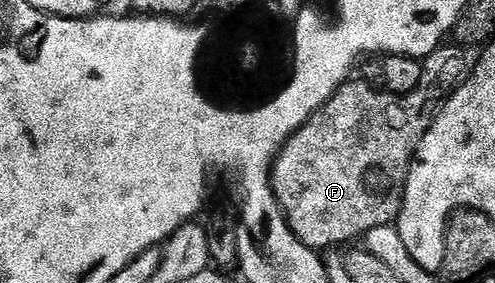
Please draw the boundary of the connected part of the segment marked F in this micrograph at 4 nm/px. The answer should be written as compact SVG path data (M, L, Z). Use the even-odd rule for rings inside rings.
M441 46L435 52L430 53L429 56L423 57L422 63L424 69L422 70L422 82L413 92L405 96L395 96L393 92L372 89L357 78L349 79L280 147L280 152L276 155L276 160L272 164L272 189L280 203L280 209L288 217L290 230L307 248L332 250L340 246L336 244L344 244L347 240L359 241L370 230L374 230L374 226L395 225L396 221L400 219L400 203L404 200L404 179L408 176L408 168L413 162L416 148L422 142L425 134L430 130L432 119L439 112L441 104L446 99L446 94L459 88L460 85L465 84L472 77L473 68L468 64L468 46L448 47Z

